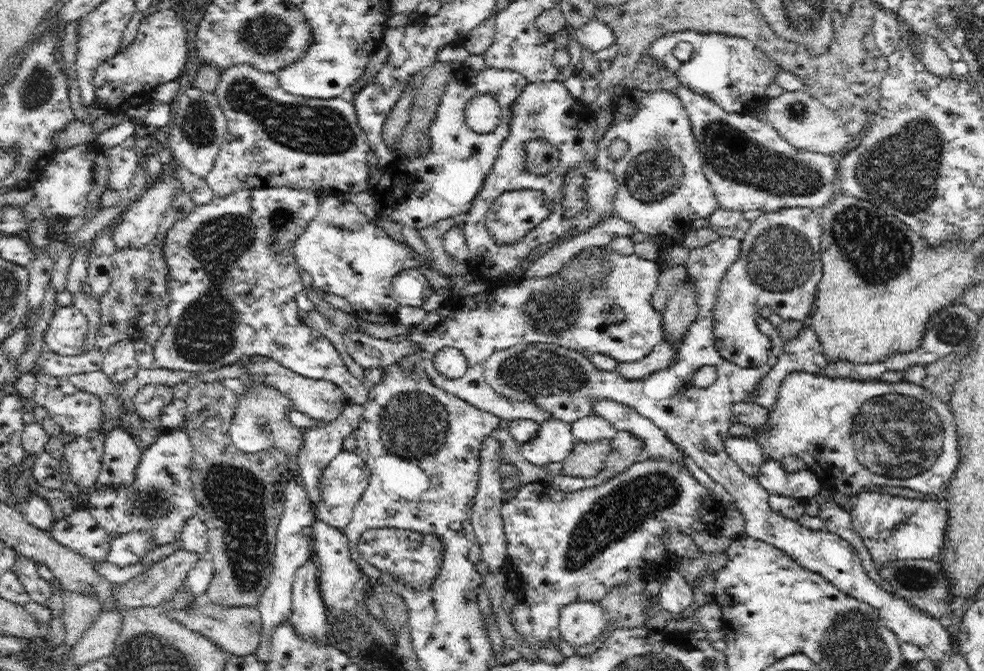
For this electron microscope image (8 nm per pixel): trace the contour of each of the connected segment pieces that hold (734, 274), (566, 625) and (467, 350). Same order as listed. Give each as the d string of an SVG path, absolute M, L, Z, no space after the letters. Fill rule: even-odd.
M784 207L751 222L739 257L719 282L712 309L714 346L724 360L740 368L758 368L768 360L772 344L756 322L762 308L770 308L783 320L809 322L822 278L820 236L820 218L808 207Z
M576 600L562 607L559 612L561 637L576 648L600 638L606 625L607 618L594 600Z
M610 246L590 247L583 250L581 254L593 254L596 258L601 258L607 262L607 273L601 278L601 285L590 287L590 283L582 284L582 288L568 283L568 280L562 279L560 273L552 273L541 277L520 277L519 281L511 285L502 287L490 286L484 287L478 294L472 296L455 297L452 301L447 301L442 308L437 308L423 320L423 323L415 325L408 334L408 341L418 344L418 351L408 354L402 358L402 363L412 367L416 373L424 373L430 377L432 384L455 394L468 401L479 409L492 412L499 418L506 420L528 419L542 423L551 417L550 412L534 404L532 401L520 401L508 399L494 389L486 382L483 375L483 368L486 359L492 356L494 352L506 350L516 344L537 344L554 343L564 348L571 348L587 357L594 354L608 354L618 363L637 361L643 359L652 349L663 342L661 312L657 311L652 305L652 295L657 289L658 275L661 269L656 261L640 258L636 253L624 256L618 254ZM444 346L453 346L464 354L468 363L468 370L464 376L459 379L448 378L434 365L434 354L442 350Z

